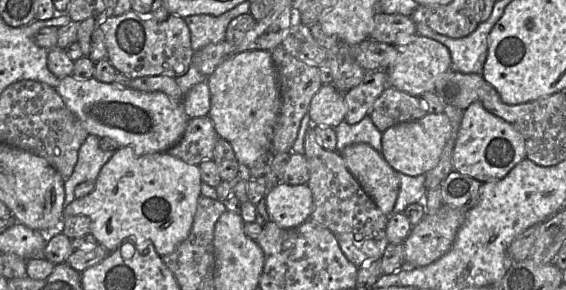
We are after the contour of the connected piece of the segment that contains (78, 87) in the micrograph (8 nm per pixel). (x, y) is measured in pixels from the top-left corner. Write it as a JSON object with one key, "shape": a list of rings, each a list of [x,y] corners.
{"shape":[[[72,75],[61,78],[55,89],[89,135],[96,135],[99,138],[109,137],[115,140],[119,147],[129,146],[137,154],[167,152],[181,140],[189,120],[183,105],[174,102],[164,92],[142,92],[130,87],[118,87],[114,82],[100,82],[94,77],[80,80]]]}

